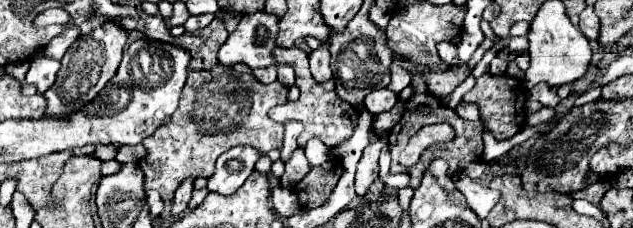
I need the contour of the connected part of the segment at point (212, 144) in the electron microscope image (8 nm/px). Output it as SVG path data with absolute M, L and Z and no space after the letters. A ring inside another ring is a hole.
M216 65L210 71L192 71L186 79L186 85L182 89L182 97L180 97L180 105L174 111L170 123L158 127L158 131L150 137L144 139L144 147L148 149L146 157L140 161L140 167L146 175L146 189L156 189L162 197L162 201L172 201L174 191L178 189L178 183L182 183L182 179L186 177L210 177L214 171L214 163L216 159L228 151L230 147L236 145L248 145L254 147L262 153L268 153L272 149L280 149L282 147L282 137L284 137L284 127L276 121L272 121L268 117L270 107L286 103L286 95L288 89L282 83L270 83L270 85L262 85L254 79L254 75L248 73L236 73L232 67L222 67ZM212 105L218 107L218 111L222 113L220 123L212 123Z

